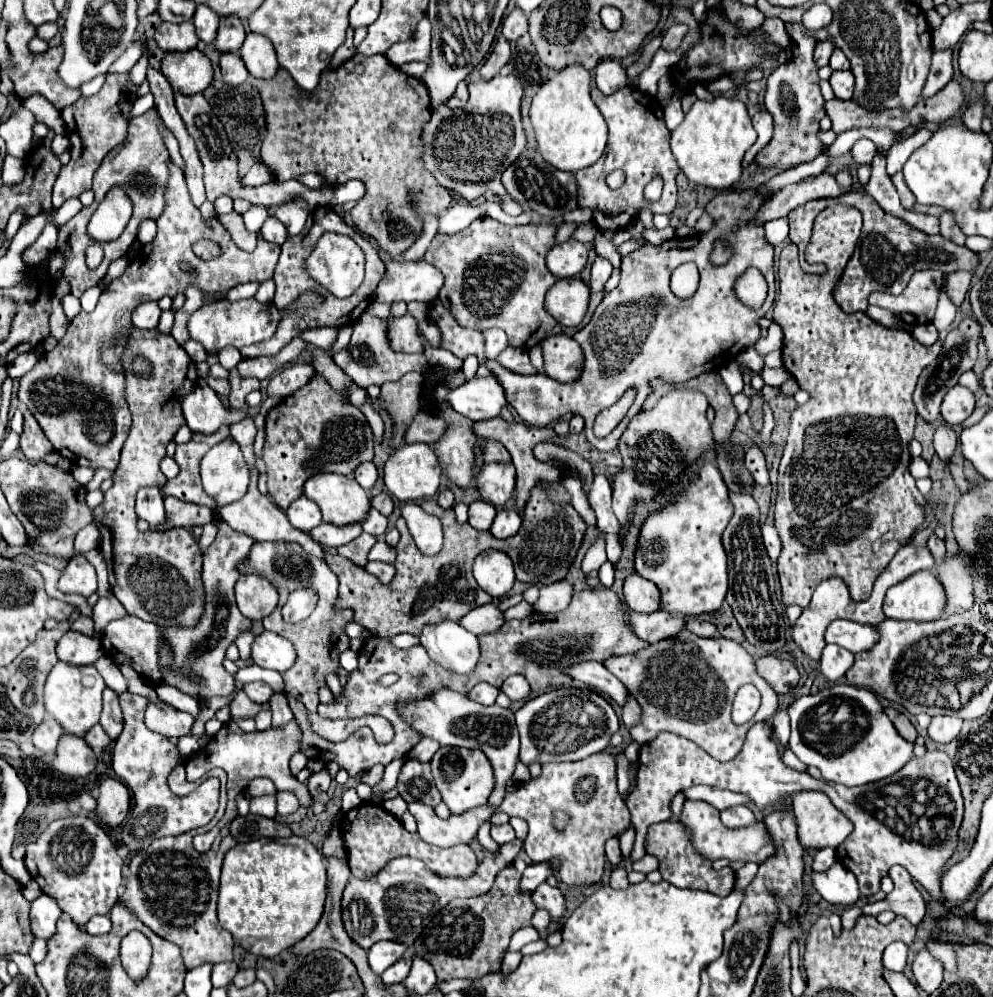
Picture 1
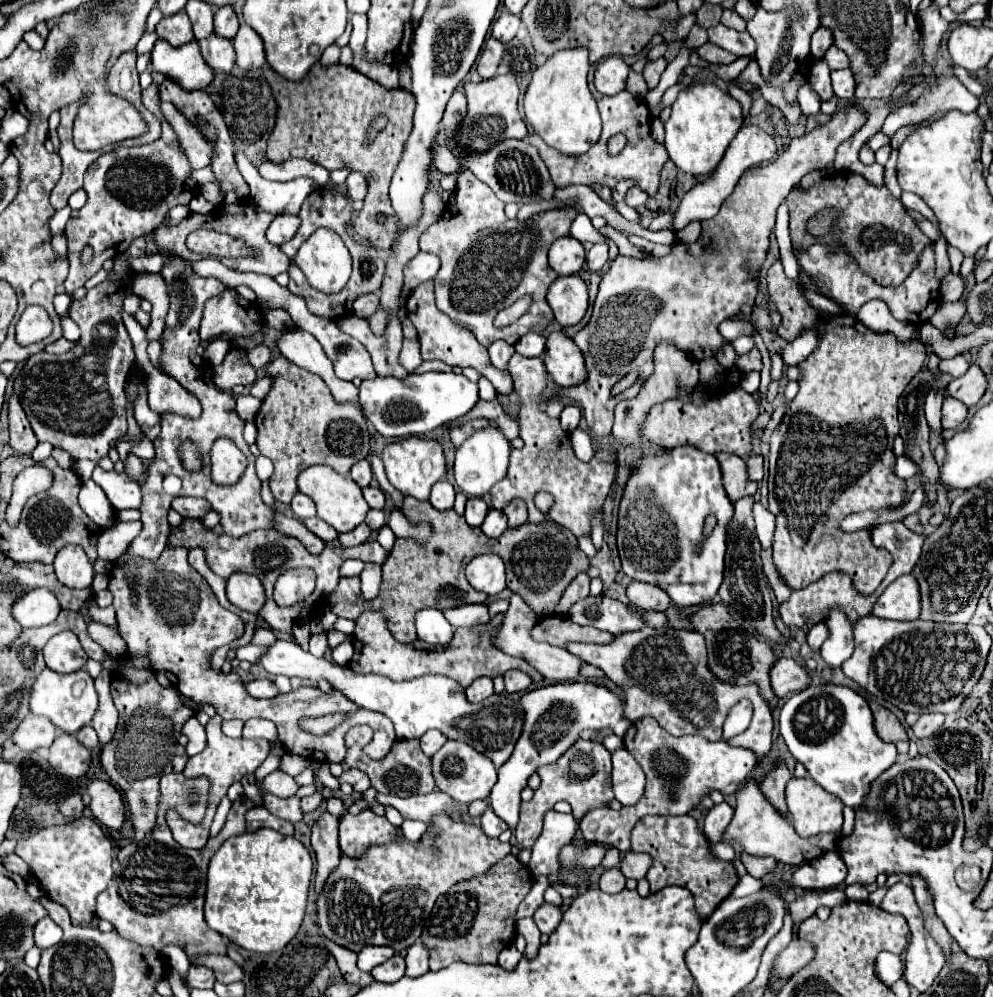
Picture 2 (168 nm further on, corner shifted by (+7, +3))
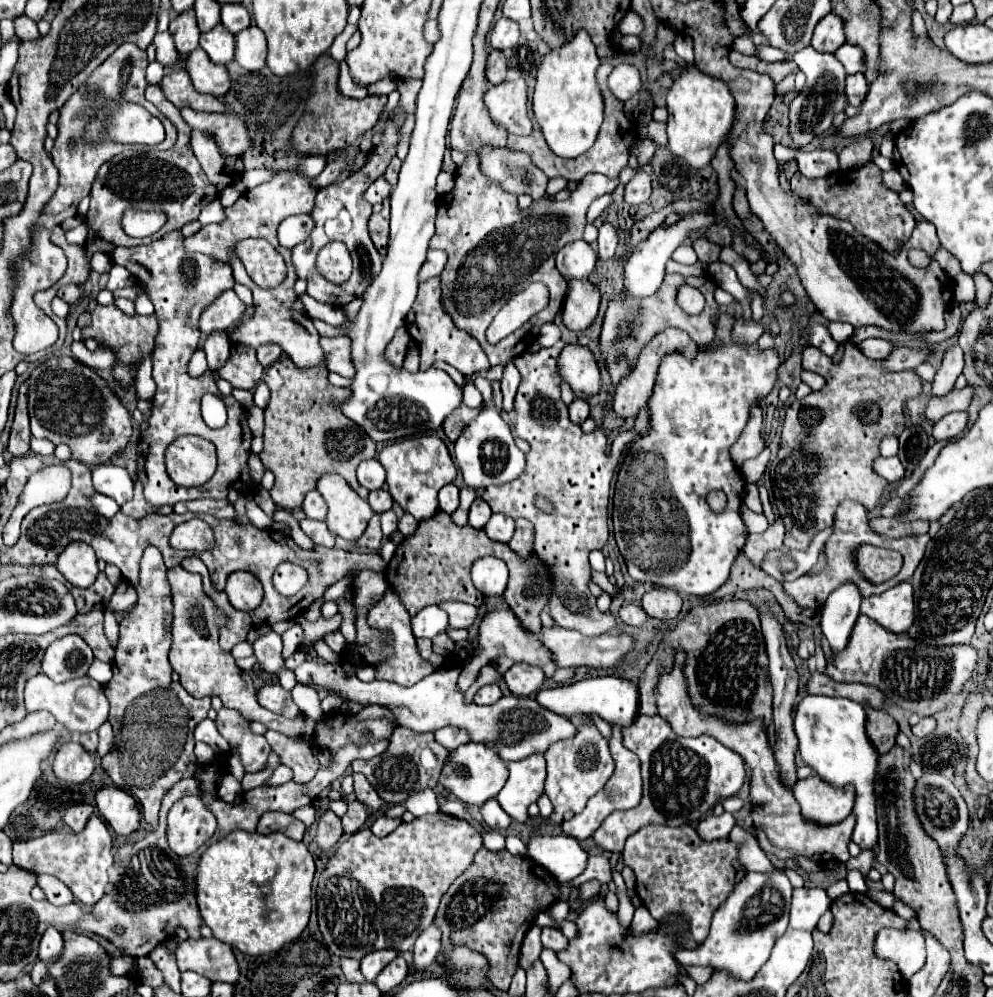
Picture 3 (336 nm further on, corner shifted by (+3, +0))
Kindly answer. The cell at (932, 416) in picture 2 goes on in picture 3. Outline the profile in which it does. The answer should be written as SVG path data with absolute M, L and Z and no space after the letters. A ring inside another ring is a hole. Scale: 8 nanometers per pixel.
M950 346L944 354L944 362L938 368L934 382L932 382L932 396L946 396L952 388L956 378L962 374L964 368L964 352L960 346Z

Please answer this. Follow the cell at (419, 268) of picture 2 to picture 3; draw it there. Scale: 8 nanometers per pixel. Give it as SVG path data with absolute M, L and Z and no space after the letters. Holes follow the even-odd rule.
M428 250L428 258L422 264L422 268L420 268L418 280L426 282L428 278L440 276L440 272L444 270L444 266L446 266L446 252L442 252L442 250Z

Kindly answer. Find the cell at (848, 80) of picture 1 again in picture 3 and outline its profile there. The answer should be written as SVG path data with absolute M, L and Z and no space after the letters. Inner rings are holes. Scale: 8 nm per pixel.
M854 74L854 76L846 76L846 98L848 98L848 104L850 106L858 106L866 92L868 92L868 84L866 84L866 78L864 74Z

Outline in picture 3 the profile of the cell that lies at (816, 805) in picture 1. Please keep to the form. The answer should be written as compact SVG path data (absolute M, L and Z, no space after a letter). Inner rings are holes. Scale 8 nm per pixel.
M808 776L792 786L792 794L800 804L802 818L818 826L834 826L842 822L854 804L854 788L830 788L818 776Z

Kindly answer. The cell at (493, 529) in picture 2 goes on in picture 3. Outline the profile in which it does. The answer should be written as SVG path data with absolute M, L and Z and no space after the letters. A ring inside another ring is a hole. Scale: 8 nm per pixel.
M492 514L492 518L484 526L484 532L488 534L490 540L510 542L510 538L514 534L514 520L508 516L502 516L502 514Z

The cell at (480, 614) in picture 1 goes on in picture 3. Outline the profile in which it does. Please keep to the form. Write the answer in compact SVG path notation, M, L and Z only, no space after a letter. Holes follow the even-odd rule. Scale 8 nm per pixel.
M444 602L440 606L450 616L452 628L470 628L478 618L478 608L464 602Z

